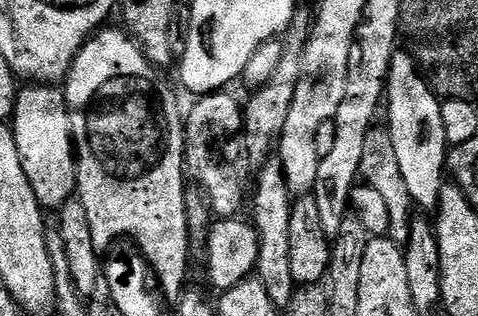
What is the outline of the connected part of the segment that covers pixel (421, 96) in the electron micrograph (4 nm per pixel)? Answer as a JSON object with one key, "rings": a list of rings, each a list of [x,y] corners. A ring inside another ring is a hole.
{"rings":[[[397,50],[391,59],[391,69],[385,93],[385,127],[393,142],[393,154],[397,154],[397,167],[409,190],[409,198],[416,209],[434,210],[441,186],[445,182],[449,145],[441,119],[441,100],[427,85],[411,59],[410,51]]]}

